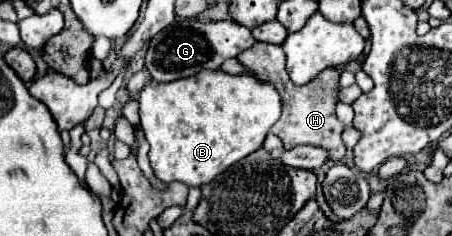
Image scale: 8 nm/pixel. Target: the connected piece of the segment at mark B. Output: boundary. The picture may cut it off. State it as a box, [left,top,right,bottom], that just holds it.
[140,69,282,187]

